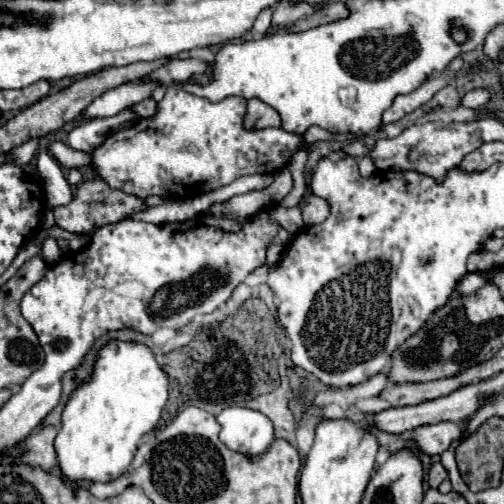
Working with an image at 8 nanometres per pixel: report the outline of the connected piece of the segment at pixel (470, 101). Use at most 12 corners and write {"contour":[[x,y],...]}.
{"contour":[[472,90],[462,98],[462,106],[480,108],[488,102],[486,90]]}

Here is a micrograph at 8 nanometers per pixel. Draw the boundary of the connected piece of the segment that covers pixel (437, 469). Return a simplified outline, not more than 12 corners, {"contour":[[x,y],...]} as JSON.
{"contour":[[434,462],[428,472],[430,488],[448,478],[444,466]]}

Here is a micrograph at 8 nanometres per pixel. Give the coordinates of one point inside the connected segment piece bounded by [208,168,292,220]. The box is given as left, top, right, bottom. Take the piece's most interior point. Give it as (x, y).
(245, 205)

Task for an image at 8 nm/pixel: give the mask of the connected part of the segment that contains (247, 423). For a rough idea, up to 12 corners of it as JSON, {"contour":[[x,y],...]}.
{"contour":[[228,406],[216,416],[220,440],[242,454],[274,442],[258,410]]}

